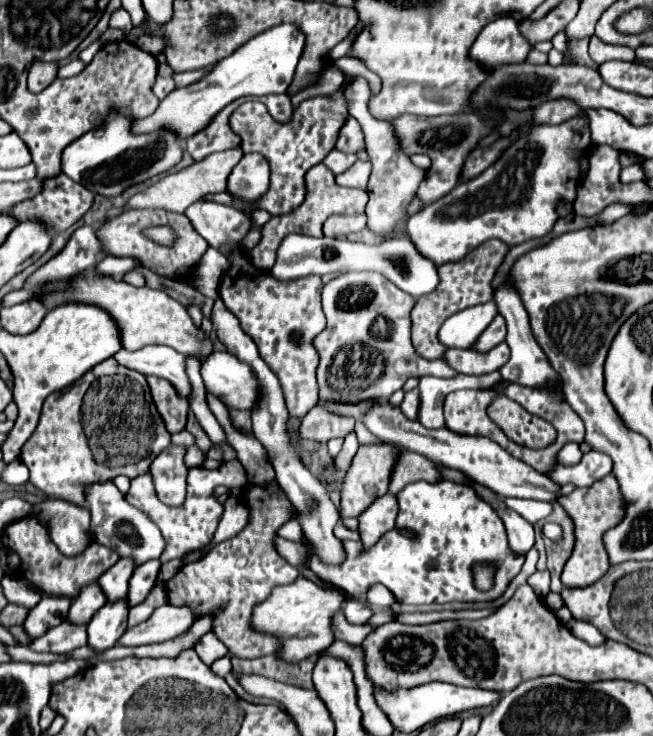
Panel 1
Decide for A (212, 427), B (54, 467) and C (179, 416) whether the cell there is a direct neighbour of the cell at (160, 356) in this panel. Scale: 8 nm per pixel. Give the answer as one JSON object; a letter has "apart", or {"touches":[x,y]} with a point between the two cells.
{"A":{"touches":[187,376]},"B":{"touches":[128,367]},"C":{"touches":[168,382]}}

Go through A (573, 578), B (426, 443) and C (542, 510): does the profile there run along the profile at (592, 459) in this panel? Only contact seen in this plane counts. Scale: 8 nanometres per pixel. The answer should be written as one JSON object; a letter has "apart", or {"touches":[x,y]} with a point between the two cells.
{"A":{"touches":[595,481]},"B":{"touches":[552,481]},"C":"apart"}

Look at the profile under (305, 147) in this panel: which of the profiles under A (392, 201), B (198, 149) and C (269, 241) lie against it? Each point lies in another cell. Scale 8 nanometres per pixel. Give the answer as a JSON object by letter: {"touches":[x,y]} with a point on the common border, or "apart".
{"A":{"touches":[345,101]},"B":{"touches":[231,128]},"C":{"touches":[305,191]}}

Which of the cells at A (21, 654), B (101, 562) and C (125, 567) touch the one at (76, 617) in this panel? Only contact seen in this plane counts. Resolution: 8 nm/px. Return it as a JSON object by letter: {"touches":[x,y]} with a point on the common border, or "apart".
{"A":"apart","B":{"touches":[82,590]},"C":{"touches":[102,592]}}

